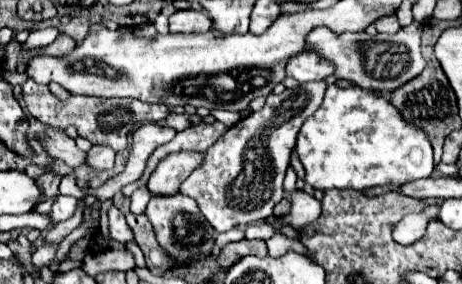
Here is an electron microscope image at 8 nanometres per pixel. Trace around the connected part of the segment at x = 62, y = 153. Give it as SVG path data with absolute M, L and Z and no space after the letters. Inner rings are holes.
M47 129L43 135L39 135L39 139L51 157L65 161L69 167L79 167L85 163L85 153L79 151L75 139L67 137L63 131Z

